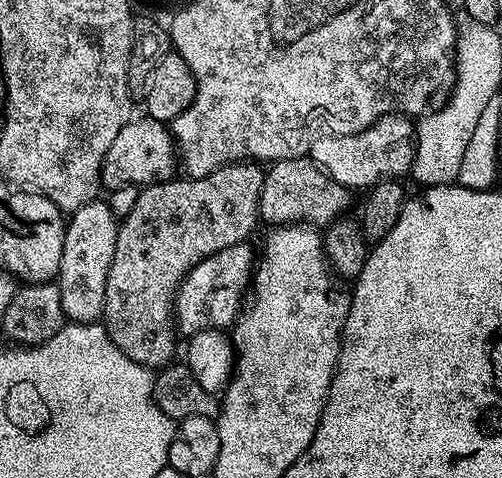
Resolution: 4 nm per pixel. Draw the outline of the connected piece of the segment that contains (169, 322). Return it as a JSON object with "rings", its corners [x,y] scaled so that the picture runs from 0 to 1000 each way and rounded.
{"rings":[[[510,337],[448,341],[400,374],[345,370],[331,383],[299,383],[281,397],[267,437],[237,460],[231,487],[227,546],[219,546],[211,588],[211,630],[203,674],[215,703],[267,755],[285,768],[317,772],[353,749],[347,682],[347,636],[359,590],[394,546],[418,538],[428,525],[468,508],[484,508],[518,458],[518,406],[528,351]]]}

